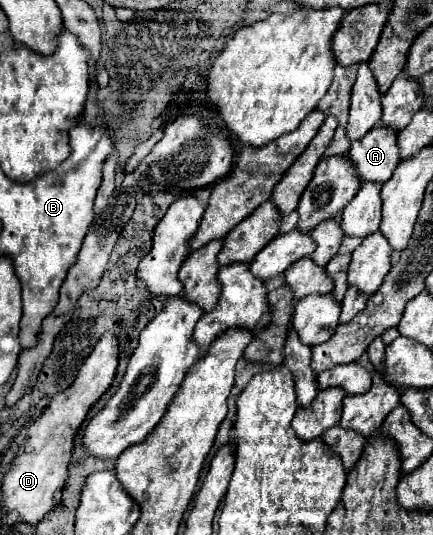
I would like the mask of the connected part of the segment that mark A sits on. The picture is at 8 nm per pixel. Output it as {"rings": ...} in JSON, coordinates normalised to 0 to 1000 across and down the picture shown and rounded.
{"rings":[[[864,236],[831,265],[813,265],[804,295],[831,336],[887,344],[924,303],[924,292],[915,292],[915,247]]]}

